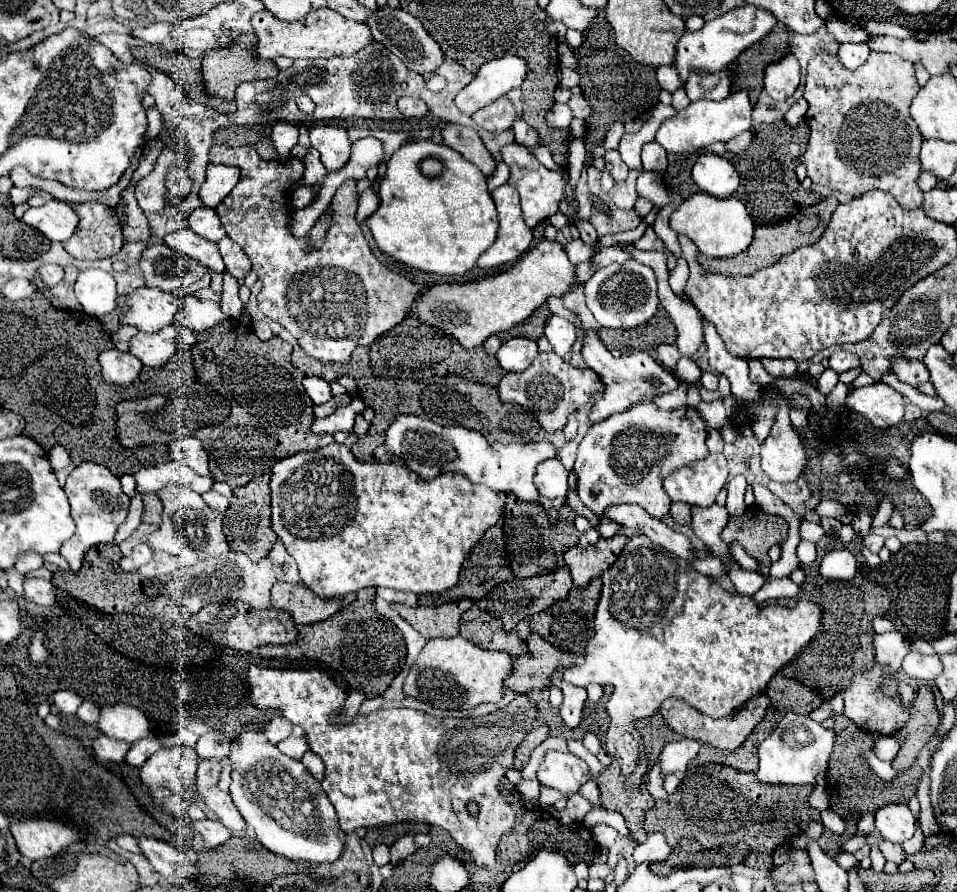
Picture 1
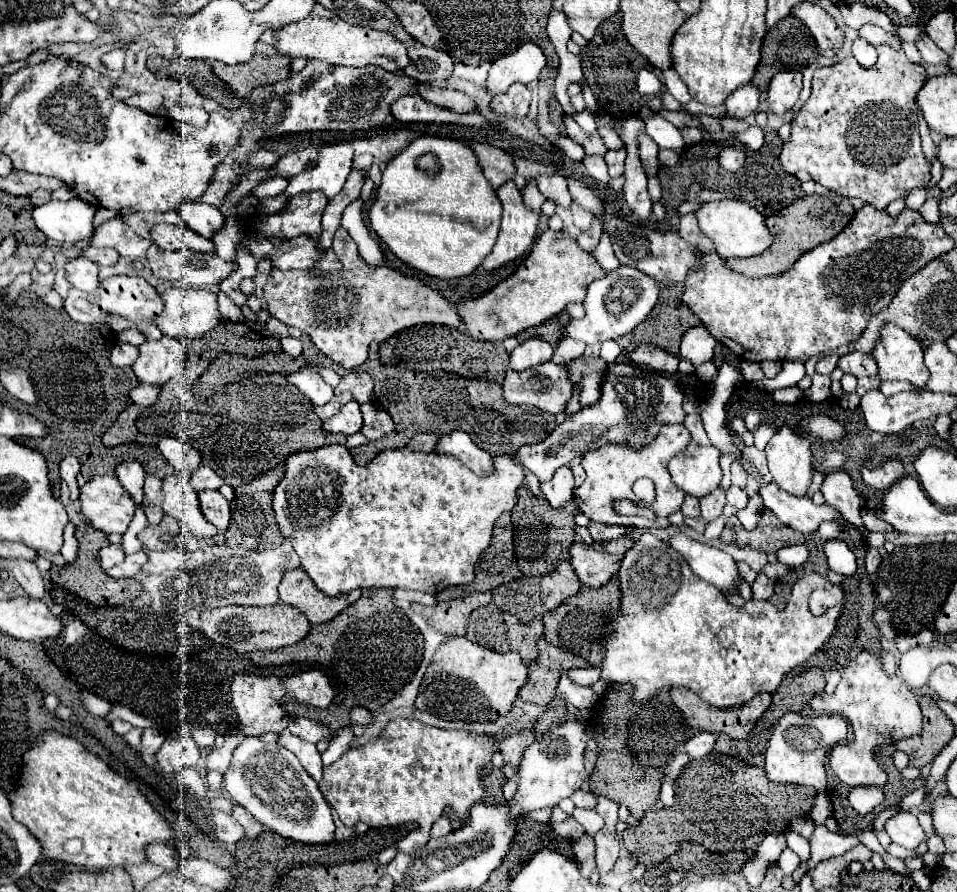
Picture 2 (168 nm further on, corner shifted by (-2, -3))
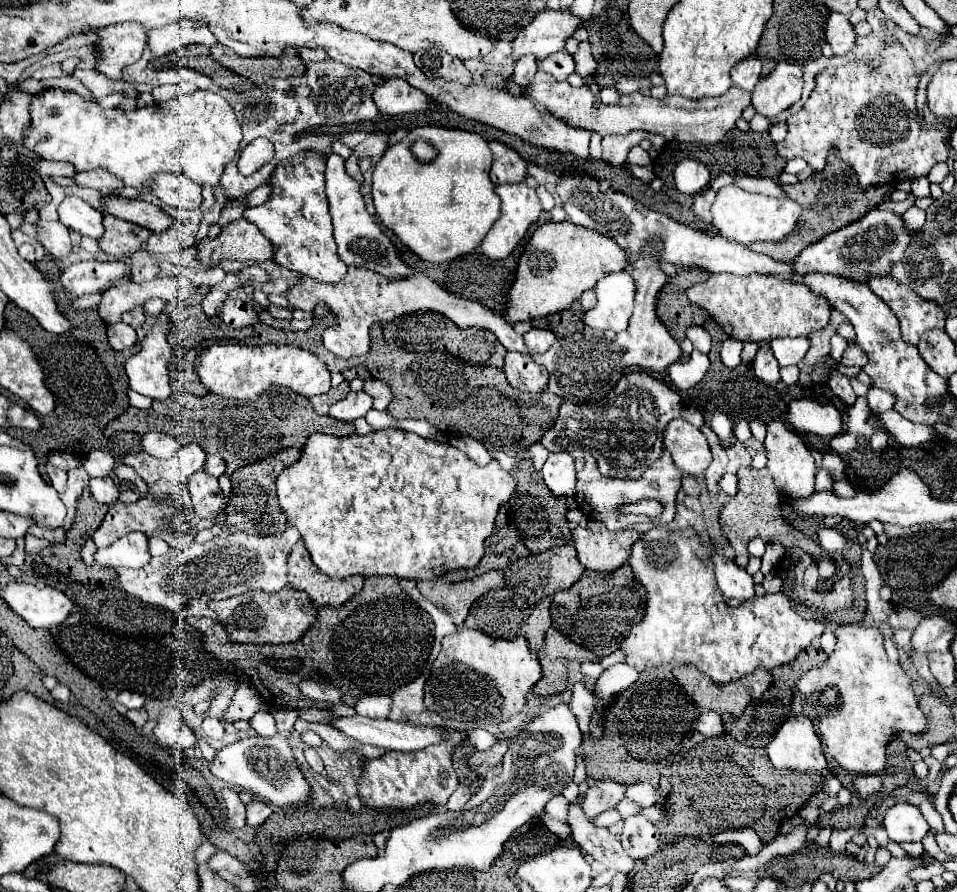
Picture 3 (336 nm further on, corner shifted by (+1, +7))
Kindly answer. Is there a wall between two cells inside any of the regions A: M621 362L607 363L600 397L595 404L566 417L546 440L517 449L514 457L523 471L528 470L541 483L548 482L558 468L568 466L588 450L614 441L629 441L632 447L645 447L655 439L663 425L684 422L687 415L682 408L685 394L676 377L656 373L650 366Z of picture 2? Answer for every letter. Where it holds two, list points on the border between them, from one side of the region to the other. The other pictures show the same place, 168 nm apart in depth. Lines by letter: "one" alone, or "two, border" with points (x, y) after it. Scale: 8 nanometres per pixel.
A: one

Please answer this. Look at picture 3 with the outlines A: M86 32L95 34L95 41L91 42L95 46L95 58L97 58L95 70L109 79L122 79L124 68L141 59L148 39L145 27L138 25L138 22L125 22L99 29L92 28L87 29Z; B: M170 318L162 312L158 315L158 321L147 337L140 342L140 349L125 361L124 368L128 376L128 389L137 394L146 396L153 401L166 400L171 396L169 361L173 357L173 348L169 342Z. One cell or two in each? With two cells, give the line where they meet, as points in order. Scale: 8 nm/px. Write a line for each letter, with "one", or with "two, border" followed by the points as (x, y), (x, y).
A: one
B: one

